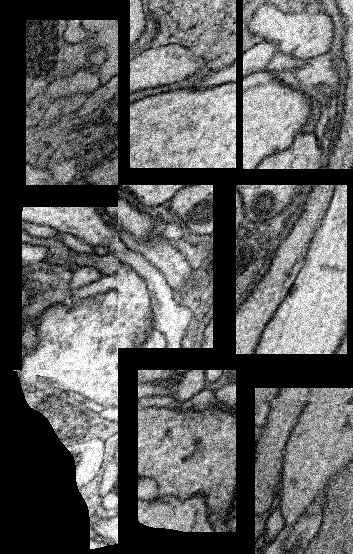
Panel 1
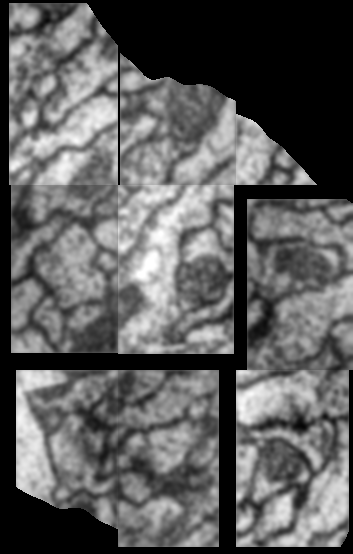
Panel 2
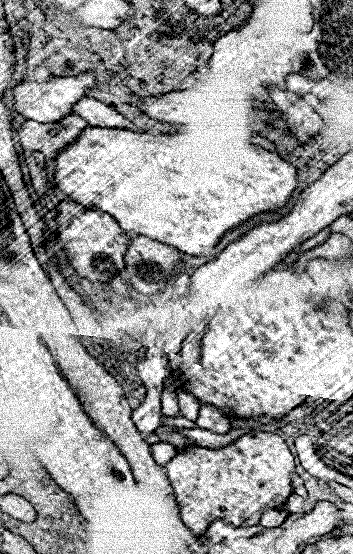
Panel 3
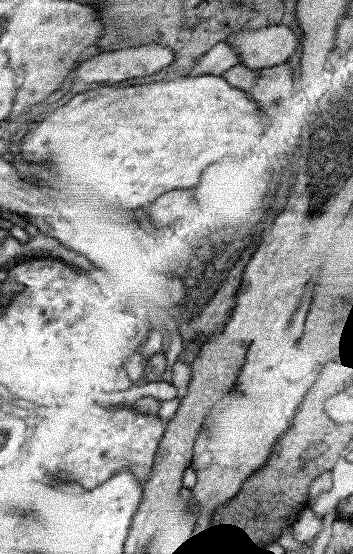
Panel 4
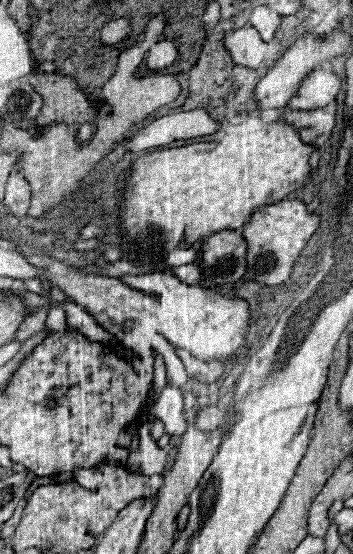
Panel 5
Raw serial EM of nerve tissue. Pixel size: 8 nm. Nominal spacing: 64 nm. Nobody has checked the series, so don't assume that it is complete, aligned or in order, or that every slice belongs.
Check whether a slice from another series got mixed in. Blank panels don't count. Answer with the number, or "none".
2

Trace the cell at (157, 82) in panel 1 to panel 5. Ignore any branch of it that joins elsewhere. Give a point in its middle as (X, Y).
(180, 127)

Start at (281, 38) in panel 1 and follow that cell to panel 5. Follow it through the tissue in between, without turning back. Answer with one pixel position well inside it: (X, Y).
(322, 88)

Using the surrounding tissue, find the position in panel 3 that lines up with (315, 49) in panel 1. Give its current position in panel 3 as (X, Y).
(47, 115)

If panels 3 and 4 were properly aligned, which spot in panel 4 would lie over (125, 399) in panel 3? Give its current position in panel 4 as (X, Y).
(198, 352)

